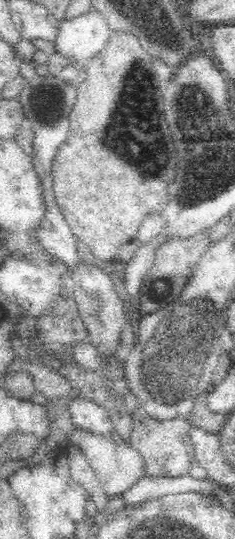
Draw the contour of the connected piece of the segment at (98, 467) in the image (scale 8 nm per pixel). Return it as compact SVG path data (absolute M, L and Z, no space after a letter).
M77 427L72 431L70 442L84 449L96 479L98 479L98 485L108 499L120 497L123 492L126 492L139 480L150 477L146 472L143 456L128 442L117 443L111 436L92 435Z

